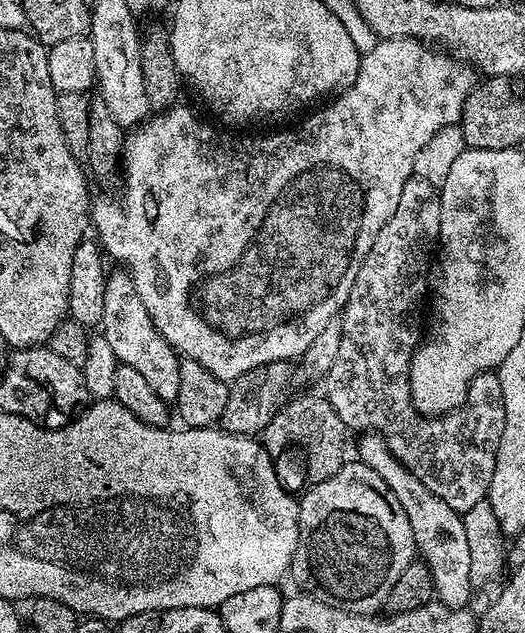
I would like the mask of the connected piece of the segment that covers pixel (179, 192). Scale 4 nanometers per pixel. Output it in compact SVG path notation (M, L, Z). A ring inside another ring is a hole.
M382 38L375 44L375 48L372 48L371 52L362 54L359 72L352 84L347 89L342 90L328 104L325 104L330 104L330 106L322 105L320 108L317 108L322 108L322 110L314 109L312 111L314 114L302 126L297 126L294 130L281 130L278 134L261 134L258 138L253 135L253 132L225 132L229 134L220 134L211 123L204 122L195 111L188 110L184 104L170 106L168 110L154 113L152 117L142 122L140 126L130 129L127 137L124 139L123 176L125 172L125 187L122 188L121 195L116 199L117 256L112 261L120 264L127 271L130 280L135 284L135 292L139 292L139 300L143 300L143 308L147 308L147 312L151 316L155 328L167 340L167 344L173 347L181 358L199 360L199 364L203 364L203 368L207 368L207 372L219 376L219 380L230 384L239 376L252 374L272 362L289 362L290 360L294 360L293 358L295 360L300 359L307 352L308 348L311 347L311 340L315 340L315 336L319 336L319 332L323 332L323 328L327 328L327 324L334 321L340 315L341 311L345 309L345 301L349 298L351 288L355 284L355 276L359 276L359 268L367 256L367 252L371 252L371 244L375 244L375 236L379 236L383 224L387 224L387 220L391 220L391 216L395 216L395 208L399 204L399 196L403 196L403 184L407 184L407 180L414 177L411 164L415 160L419 148L423 148L423 144L427 144L427 140L431 140L431 136L435 136L435 132L456 127L460 123L463 116L463 104L467 100L470 90L475 85L473 74L475 75L473 66L458 60L454 55L446 52L444 49L434 48L432 45L426 44L422 39Z

